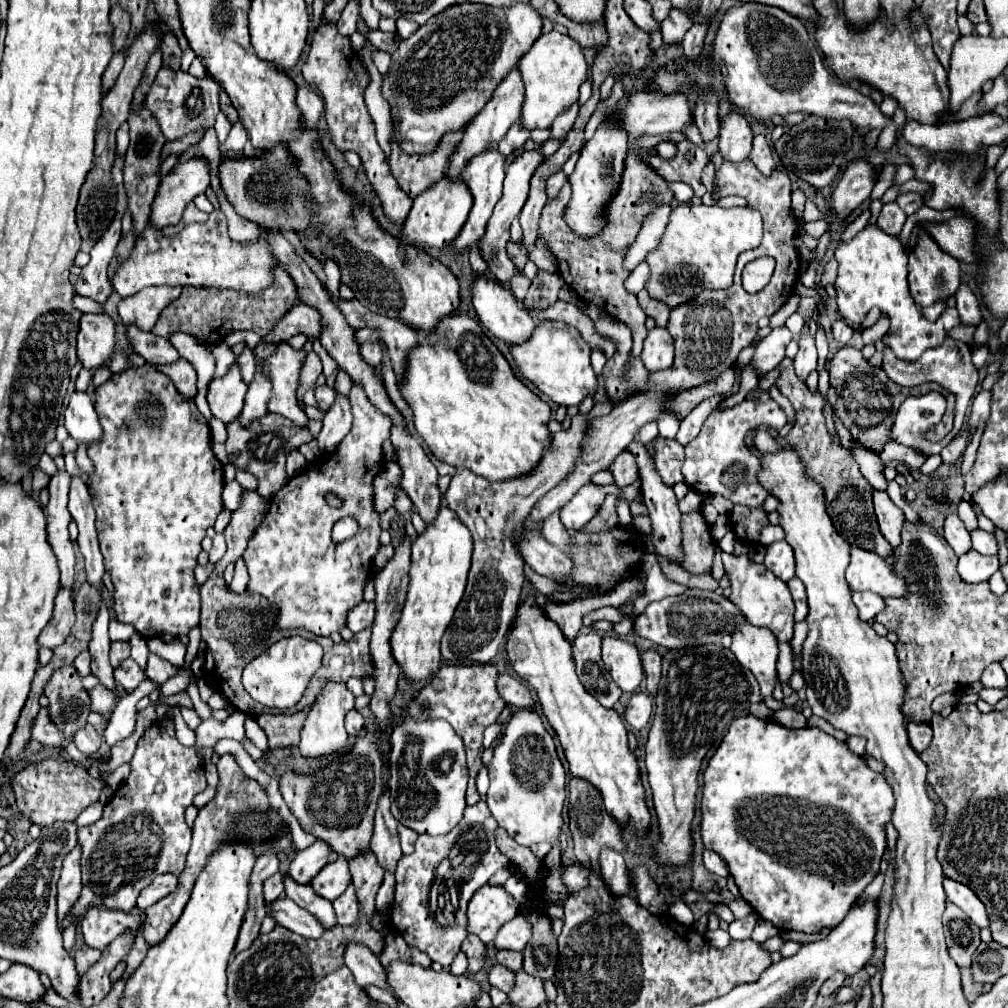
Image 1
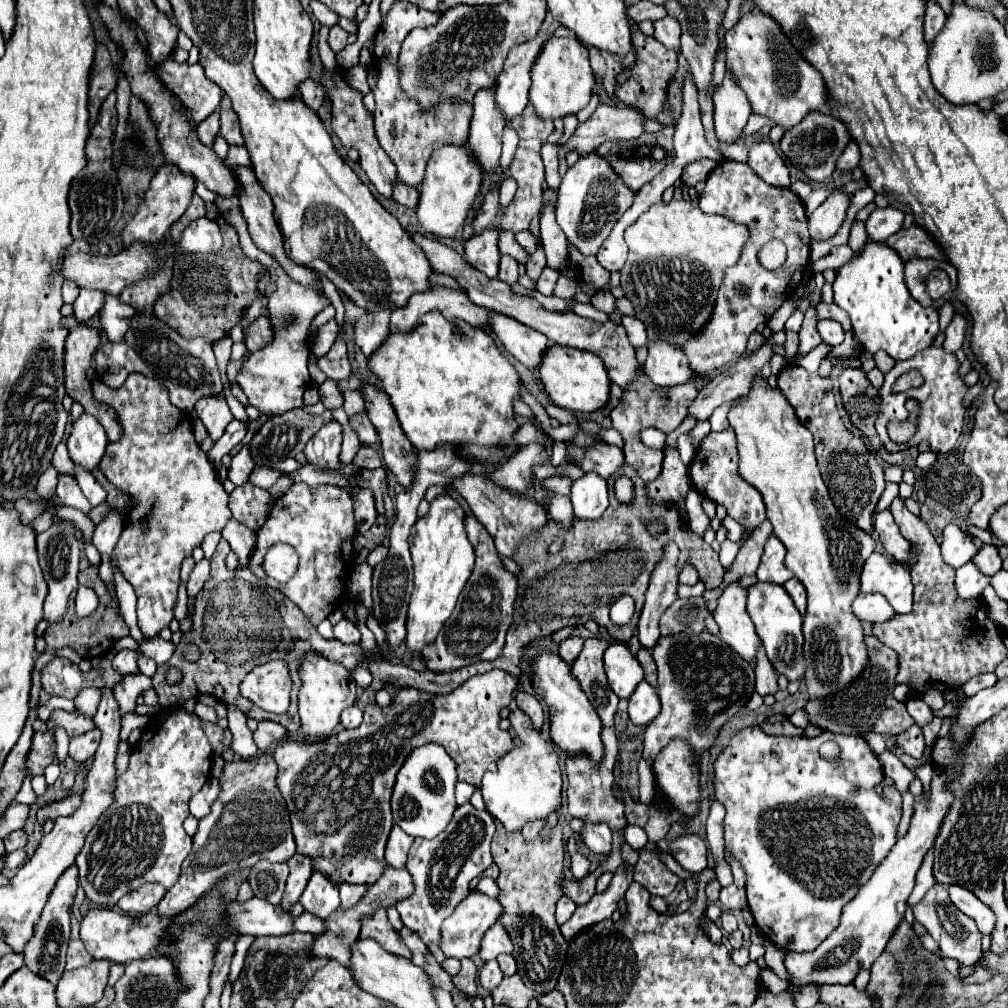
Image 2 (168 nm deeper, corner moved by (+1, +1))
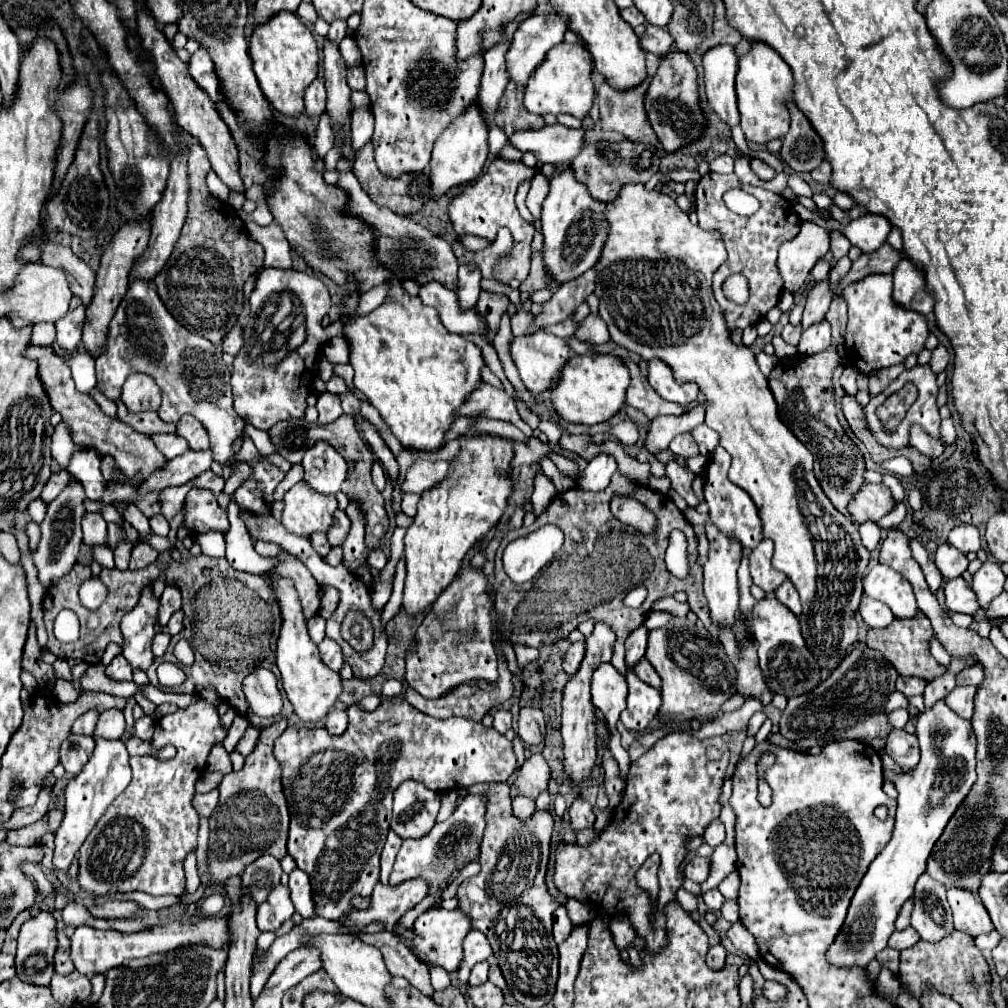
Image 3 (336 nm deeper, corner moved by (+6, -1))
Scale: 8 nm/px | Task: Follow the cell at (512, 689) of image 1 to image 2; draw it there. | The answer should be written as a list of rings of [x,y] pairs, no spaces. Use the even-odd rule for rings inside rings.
[[[517,692],[515,702],[517,702],[517,706],[531,718],[533,726],[535,726],[537,730],[541,730],[541,726],[543,726],[543,708],[541,708],[539,700],[537,700],[535,696],[527,694],[527,692]]]

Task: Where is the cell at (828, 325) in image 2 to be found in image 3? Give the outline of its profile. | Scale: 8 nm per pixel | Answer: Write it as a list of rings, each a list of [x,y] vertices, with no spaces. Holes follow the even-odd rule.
[[[824,320],[802,332],[798,354],[816,354],[818,350],[826,350],[830,344],[832,344],[832,326],[828,320]]]

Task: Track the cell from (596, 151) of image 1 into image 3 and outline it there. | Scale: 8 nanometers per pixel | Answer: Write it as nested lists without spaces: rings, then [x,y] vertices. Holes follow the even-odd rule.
[[[570,168],[550,180],[550,194],[542,206],[544,264],[558,282],[564,284],[598,262],[606,240],[606,206],[608,202],[598,202],[586,194],[586,186],[574,178]]]

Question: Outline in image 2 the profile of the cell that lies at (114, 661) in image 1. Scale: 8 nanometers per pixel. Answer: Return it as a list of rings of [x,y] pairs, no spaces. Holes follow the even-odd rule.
[[[121,650],[115,654],[113,658],[113,670],[119,672],[121,676],[127,676],[127,674],[135,674],[139,672],[137,670],[137,650]]]

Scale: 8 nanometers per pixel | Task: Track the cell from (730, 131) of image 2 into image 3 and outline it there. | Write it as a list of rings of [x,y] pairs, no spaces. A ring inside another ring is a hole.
[[[716,46],[704,54],[704,84],[708,104],[730,128],[740,124],[734,90],[736,72],[738,58],[734,54],[734,46]]]

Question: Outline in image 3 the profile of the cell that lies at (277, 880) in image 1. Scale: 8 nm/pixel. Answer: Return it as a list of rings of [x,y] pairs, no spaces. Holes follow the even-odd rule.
[[[264,854],[256,858],[250,866],[246,866],[246,870],[242,872],[242,884],[250,892],[252,900],[256,904],[262,904],[268,898],[270,890],[274,890],[274,886],[280,884],[280,876],[280,860],[276,860],[270,854]]]

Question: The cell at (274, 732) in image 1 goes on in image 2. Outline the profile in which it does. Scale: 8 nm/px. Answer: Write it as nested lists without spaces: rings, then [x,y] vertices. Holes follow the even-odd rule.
[[[259,722],[259,728],[253,732],[253,740],[259,750],[267,750],[271,746],[277,746],[287,738],[287,730],[277,722]]]

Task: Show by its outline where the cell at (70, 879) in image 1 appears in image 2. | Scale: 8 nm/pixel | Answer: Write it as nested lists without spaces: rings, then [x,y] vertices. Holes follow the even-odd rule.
[[[71,866],[71,868],[67,868],[67,872],[63,872],[63,876],[57,880],[53,892],[49,894],[49,900],[35,924],[35,932],[23,950],[25,966],[31,972],[39,974],[41,978],[49,980],[51,984],[57,984],[57,980],[65,968],[65,954],[67,954],[67,942],[69,942],[69,920],[71,920],[71,906],[73,906],[75,890],[77,890],[77,868]]]

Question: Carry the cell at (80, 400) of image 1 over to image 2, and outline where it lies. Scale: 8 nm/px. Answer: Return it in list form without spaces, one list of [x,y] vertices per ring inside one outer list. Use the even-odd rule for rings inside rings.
[[[83,414],[77,422],[73,422],[67,440],[67,450],[69,458],[83,470],[93,472],[99,466],[107,444],[109,442],[103,432],[103,426],[91,414]]]

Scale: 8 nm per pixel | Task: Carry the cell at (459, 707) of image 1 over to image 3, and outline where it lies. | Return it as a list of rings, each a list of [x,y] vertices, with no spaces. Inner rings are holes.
[[[388,698],[382,700],[382,704],[372,710],[360,710],[358,704],[348,706],[348,730],[340,736],[330,736],[326,728],[304,728],[304,726],[288,726],[284,730],[284,734],[276,740],[274,744],[274,758],[280,762],[282,768],[282,788],[284,788],[284,796],[288,802],[288,810],[290,810],[290,838],[288,838],[288,854],[296,860],[298,868],[308,872],[310,880],[312,880],[312,892],[314,892],[314,902],[316,902],[316,910],[318,916],[330,918],[330,920],[340,920],[352,906],[350,906],[350,898],[354,894],[362,894],[362,896],[370,896],[372,888],[378,884],[378,874],[380,874],[380,852],[386,840],[386,824],[390,822],[390,814],[392,814],[392,794],[398,788],[398,784],[402,784],[404,780],[412,778],[412,780],[422,780],[426,786],[430,786],[432,790],[444,792],[444,790],[460,790],[460,788],[468,788],[472,784],[478,782],[506,782],[512,772],[516,770],[516,756],[514,756],[514,748],[512,742],[504,736],[498,734],[494,728],[486,728],[480,720],[472,722],[470,718],[458,718],[458,716],[450,716],[446,720],[440,718],[430,718],[428,714],[422,714],[420,710],[416,710],[414,706],[410,706],[404,698]]]

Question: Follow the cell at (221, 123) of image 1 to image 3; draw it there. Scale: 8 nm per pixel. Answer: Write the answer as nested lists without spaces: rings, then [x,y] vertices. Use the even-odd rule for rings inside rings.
[[[211,169],[206,177],[206,183],[210,193],[222,200],[227,200],[230,189],[220,180],[217,174]]]

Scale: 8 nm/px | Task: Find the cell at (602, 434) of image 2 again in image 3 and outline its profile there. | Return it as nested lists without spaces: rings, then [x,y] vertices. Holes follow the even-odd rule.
[[[428,282],[420,288],[420,294],[424,304],[430,304],[438,310],[440,314],[440,322],[446,326],[448,332],[452,334],[472,334],[488,344],[490,336],[488,336],[488,322],[486,318],[476,310],[476,308],[462,308],[458,306],[458,296],[448,290],[446,286],[442,286],[440,282]]]

